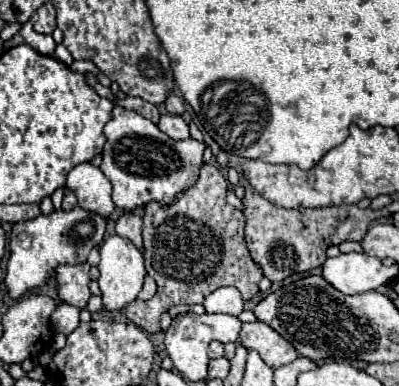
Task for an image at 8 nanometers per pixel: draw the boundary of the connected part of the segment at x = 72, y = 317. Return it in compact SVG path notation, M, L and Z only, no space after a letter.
M60 304L50 317L50 326L55 333L70 336L80 324L80 310L70 304Z

